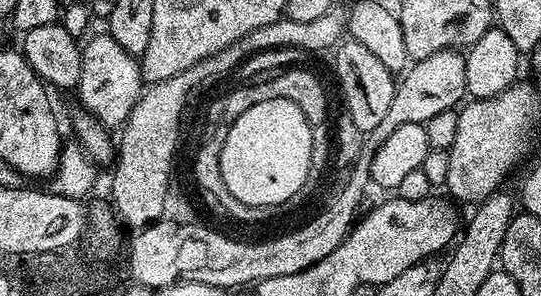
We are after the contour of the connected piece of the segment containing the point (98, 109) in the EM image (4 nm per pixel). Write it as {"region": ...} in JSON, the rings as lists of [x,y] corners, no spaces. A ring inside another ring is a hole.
{"region":[[[102,31],[99,37],[81,46],[80,83],[76,96],[82,100],[81,108],[93,115],[100,124],[107,127],[122,127],[130,112],[144,92],[144,78],[139,58],[133,57],[109,32]]]}

